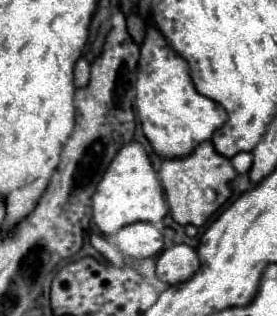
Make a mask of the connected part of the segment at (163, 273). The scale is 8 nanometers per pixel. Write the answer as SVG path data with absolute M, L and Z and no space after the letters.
M162 228L165 247L156 257L156 275L160 281L168 285L178 285L188 281L200 267L198 255L188 245L173 245L172 237L175 231L171 228Z

